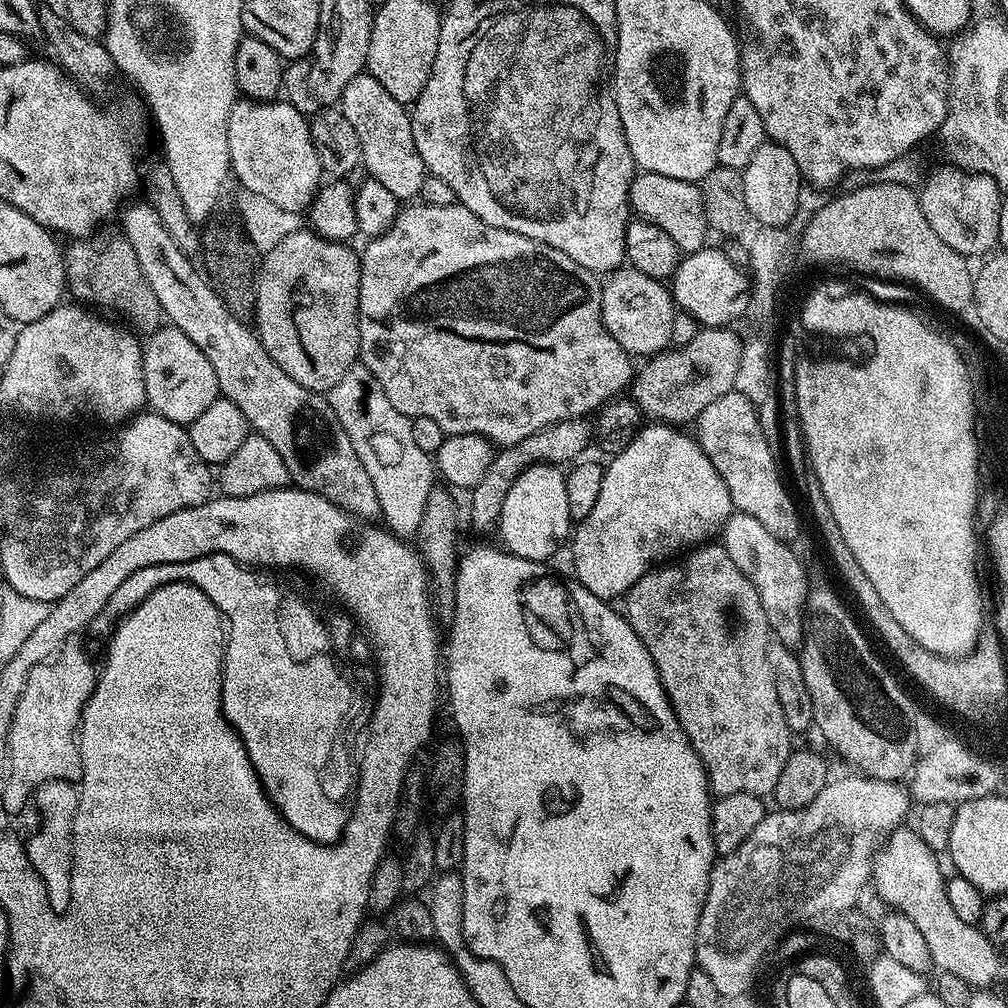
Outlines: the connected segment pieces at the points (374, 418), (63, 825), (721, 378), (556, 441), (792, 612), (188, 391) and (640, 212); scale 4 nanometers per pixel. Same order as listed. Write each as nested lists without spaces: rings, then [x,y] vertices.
[[[353,366],[349,372],[342,374],[339,382],[326,393],[326,399],[334,414],[338,414],[342,430],[350,434],[350,442],[354,442],[358,458],[362,458],[362,466],[366,466],[370,482],[374,482],[383,523],[401,538],[415,537],[428,501],[432,499],[438,473],[433,457],[414,442],[412,420],[394,410],[378,378],[374,378],[374,374],[363,366]]]
[[[51,780],[36,790],[34,808],[40,811],[40,825],[26,836],[28,857],[46,886],[46,898],[58,913],[68,911],[72,904],[72,835],[74,818],[78,810],[80,794],[77,785],[70,780]]]
[[[728,326],[701,327],[686,345],[651,357],[630,385],[631,399],[636,401],[641,413],[652,422],[688,426],[700,417],[710,402],[718,402],[718,398],[733,391],[745,341],[739,340],[732,331]]]
[[[577,418],[575,420],[559,420],[556,424],[551,424],[530,434],[530,438],[522,438],[522,442],[511,444],[508,448],[500,448],[493,455],[490,466],[486,466],[486,474],[482,474],[482,482],[478,482],[478,486],[470,489],[472,501],[468,504],[468,516],[472,519],[473,526],[480,532],[488,532],[491,528],[493,531],[499,525],[502,502],[506,498],[510,486],[518,478],[518,474],[522,474],[535,464],[567,465],[585,455],[584,447],[587,444],[590,444],[589,421]]]
[[[733,511],[726,522],[722,543],[734,564],[750,578],[750,582],[754,582],[762,610],[766,610],[771,635],[788,648],[799,649],[804,638],[804,604],[808,600],[810,581],[803,562],[792,549],[793,545],[774,538],[758,518],[750,518],[750,514],[737,511]]]
[[[171,326],[157,328],[147,337],[142,351],[147,407],[170,422],[185,426],[192,424],[194,418],[198,418],[198,414],[220,396],[214,366],[210,366],[206,354],[202,354],[202,350],[182,334],[182,330]]]
[[[641,171],[632,177],[628,202],[631,211],[639,219],[654,222],[654,226],[662,226],[662,230],[666,230],[666,234],[678,242],[681,253],[696,252],[709,243],[710,229],[706,222],[706,206],[702,206],[699,183]]]

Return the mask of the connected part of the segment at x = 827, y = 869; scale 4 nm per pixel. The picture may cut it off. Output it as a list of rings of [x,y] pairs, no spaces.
[[[851,774],[852,776],[840,776],[829,779],[828,784],[822,790],[822,794],[818,794],[818,798],[814,798],[814,802],[810,802],[810,806],[799,808],[793,812],[785,812],[783,810],[769,811],[762,818],[762,822],[758,822],[758,827],[754,829],[754,834],[750,834],[750,838],[746,838],[746,842],[742,842],[742,846],[738,846],[738,850],[734,850],[734,854],[726,854],[719,857],[713,863],[712,873],[710,874],[710,882],[706,890],[706,902],[702,906],[702,914],[698,918],[698,934],[696,935],[696,964],[710,976],[714,982],[715,989],[722,998],[728,996],[743,997],[749,985],[749,977],[752,977],[756,960],[759,959],[760,953],[767,948],[768,941],[777,936],[777,933],[784,932],[789,924],[797,921],[808,919],[808,916],[814,916],[827,909],[842,909],[848,904],[853,903],[853,896],[856,896],[857,888],[862,883],[869,883],[872,879],[872,860],[880,851],[885,840],[905,823],[904,820],[908,816],[908,804],[910,805],[910,792],[903,783],[895,780],[876,780],[872,776],[863,774]]]

